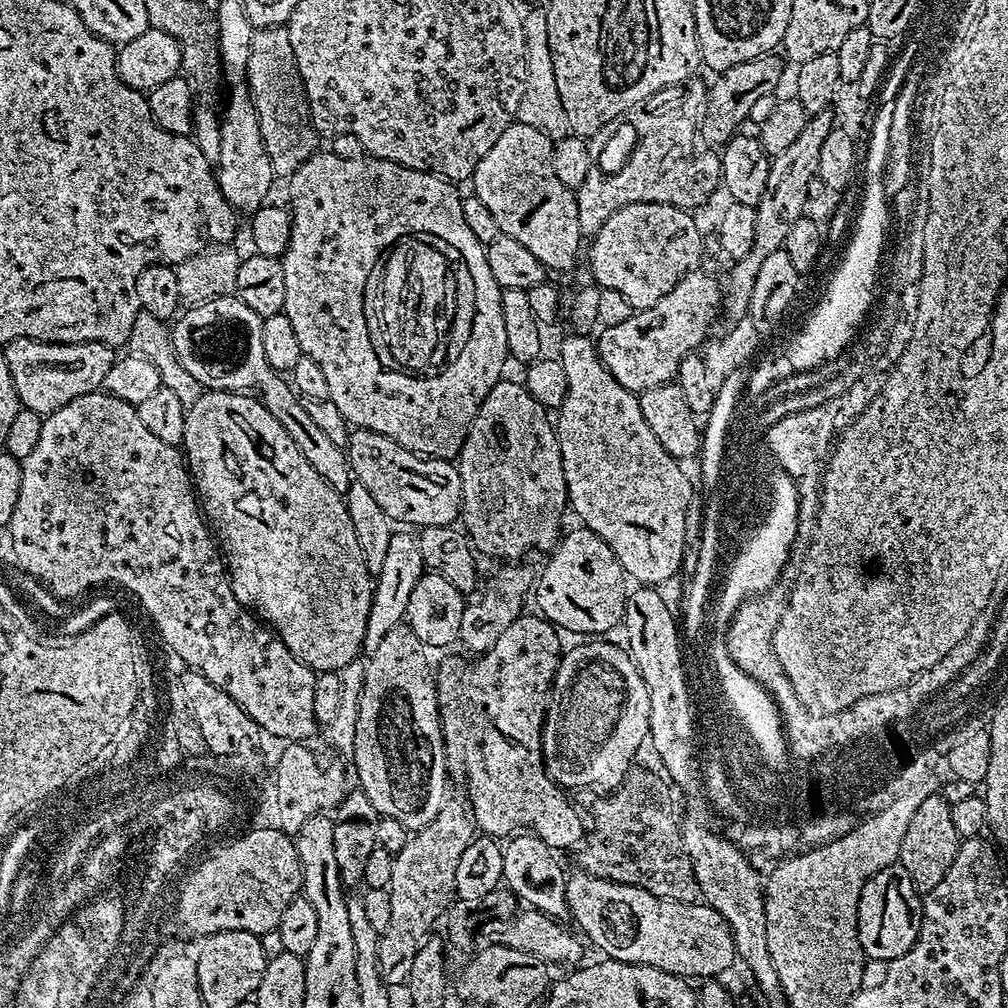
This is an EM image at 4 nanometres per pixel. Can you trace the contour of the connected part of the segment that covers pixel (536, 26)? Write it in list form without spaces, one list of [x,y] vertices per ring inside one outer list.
[[[540,7],[533,12],[525,11],[522,19],[526,46],[526,86],[522,90],[522,102],[516,111],[516,120],[526,126],[534,126],[534,130],[542,130],[542,134],[555,142],[569,135],[570,129],[562,98],[558,95],[558,78],[554,78],[554,58],[550,54],[548,37],[548,14]]]

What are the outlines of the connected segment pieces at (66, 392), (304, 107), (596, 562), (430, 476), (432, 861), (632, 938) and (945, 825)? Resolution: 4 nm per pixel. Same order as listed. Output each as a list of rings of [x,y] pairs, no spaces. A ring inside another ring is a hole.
[[[19,336],[10,344],[3,345],[6,362],[10,366],[10,378],[14,378],[14,390],[18,390],[21,405],[41,414],[58,410],[75,396],[90,394],[103,385],[106,370],[110,370],[114,359],[113,349],[106,344],[49,344],[46,340],[32,340]]]
[[[287,27],[265,28],[258,38],[253,39],[247,85],[260,116],[265,154],[269,156],[275,175],[287,178],[318,148],[318,133],[312,127],[312,117],[308,114],[308,99],[304,93],[304,83],[298,74],[294,46],[290,46]]]
[[[576,526],[573,532],[565,531],[548,559],[548,565],[540,572],[540,580],[538,576],[535,581],[534,596],[536,592],[536,604],[540,607],[537,609],[549,624],[565,633],[592,632],[588,634],[608,634],[604,632],[621,627],[626,603],[624,567],[618,562],[614,550],[610,550],[610,546],[606,546],[598,534],[583,526]]]
[[[353,427],[346,436],[346,453],[355,483],[366,486],[389,520],[400,526],[449,526],[460,516],[460,469],[451,460],[433,460],[398,446],[390,438]],[[400,523],[400,524],[399,524]]]
[[[445,803],[444,809],[426,827],[420,828],[408,837],[405,846],[392,857],[394,874],[390,874],[387,890],[390,894],[390,926],[380,937],[378,946],[378,966],[385,984],[403,985],[410,974],[410,966],[414,966],[416,951],[420,949],[424,936],[432,928],[432,923],[457,899],[456,879],[458,878],[458,862],[466,851],[466,846],[474,839],[474,821],[469,809],[460,804]]]
[[[576,870],[567,877],[564,902],[576,919],[575,927],[584,931],[610,960],[654,966],[681,978],[714,978],[737,959],[730,926],[718,910],[703,902],[683,904],[658,898],[637,885],[618,884],[585,870]]]
[[[935,794],[915,805],[911,809],[912,817],[907,817],[906,838],[902,838],[900,859],[898,863],[910,874],[921,893],[930,891],[950,870],[950,862],[954,860],[956,848],[961,837],[956,835],[952,821],[952,806],[944,799],[943,795]]]

